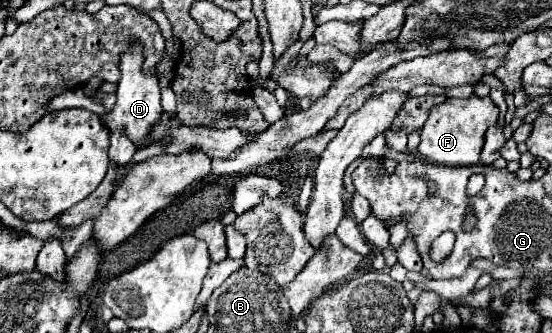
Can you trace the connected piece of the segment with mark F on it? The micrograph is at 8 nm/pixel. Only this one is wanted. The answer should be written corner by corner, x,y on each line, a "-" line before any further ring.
490,96
478,98
448,98
444,104
432,106
428,120
422,126
422,140
418,152
434,164
442,166
472,166
480,160
484,134
490,126
498,122
498,106
492,102

